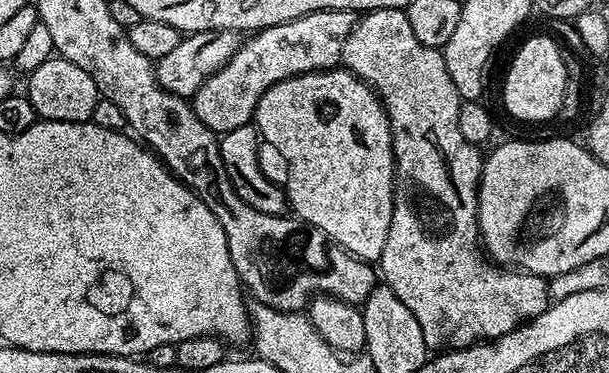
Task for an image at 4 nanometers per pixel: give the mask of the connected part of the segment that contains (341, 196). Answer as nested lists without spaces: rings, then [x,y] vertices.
[[[335,67],[333,69],[321,69],[318,73],[305,73],[292,79],[284,79],[280,83],[273,85],[260,100],[258,109],[254,112],[253,124],[256,126],[261,140],[266,141],[286,160],[286,165],[290,168],[290,174],[284,180],[286,199],[293,216],[299,221],[307,221],[312,227],[324,231],[324,235],[337,243],[342,249],[346,249],[354,257],[359,257],[361,261],[378,263],[382,260],[384,243],[388,240],[388,227],[392,227],[392,207],[394,206],[394,148],[392,147],[392,131],[390,130],[390,120],[386,114],[386,109],[382,106],[381,99],[377,93],[361,81],[355,73],[350,72],[345,67]]]

